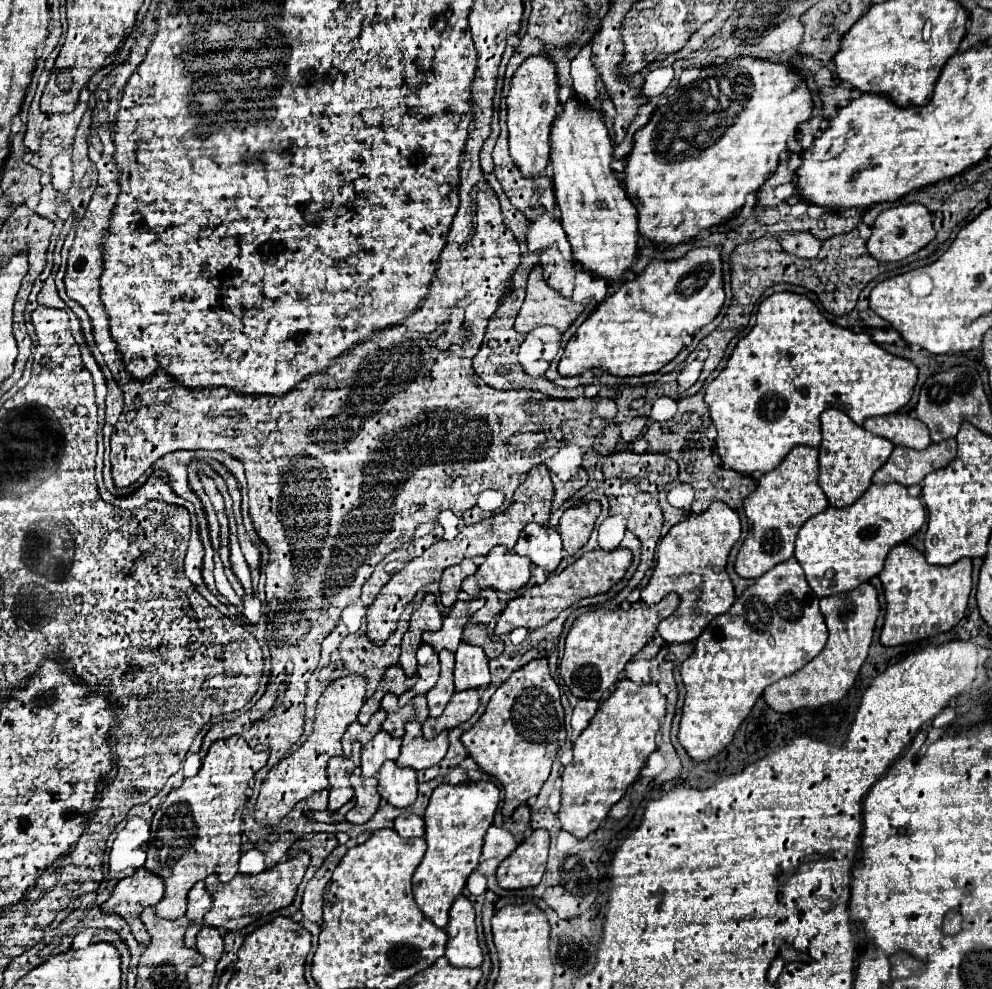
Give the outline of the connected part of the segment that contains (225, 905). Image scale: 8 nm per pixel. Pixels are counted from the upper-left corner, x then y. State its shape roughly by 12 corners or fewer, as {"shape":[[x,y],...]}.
{"shape":[[309,855],[259,875],[205,879],[205,925],[241,931],[289,907]]}

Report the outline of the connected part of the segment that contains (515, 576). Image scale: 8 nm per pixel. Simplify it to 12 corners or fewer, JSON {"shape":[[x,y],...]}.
{"shape":[[503,545],[489,551],[461,589],[471,597],[487,587],[517,591],[531,561]]}

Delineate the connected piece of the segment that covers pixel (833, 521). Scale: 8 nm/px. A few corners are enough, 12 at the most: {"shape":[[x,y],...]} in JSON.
{"shape":[[899,483],[871,485],[799,531],[817,597],[877,577],[925,523]]}

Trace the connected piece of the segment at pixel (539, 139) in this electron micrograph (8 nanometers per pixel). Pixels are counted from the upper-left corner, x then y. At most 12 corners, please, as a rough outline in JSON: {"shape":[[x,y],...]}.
{"shape":[[533,55],[507,95],[509,153],[525,177],[549,163],[557,67]]}

